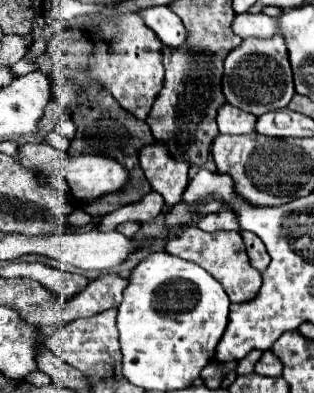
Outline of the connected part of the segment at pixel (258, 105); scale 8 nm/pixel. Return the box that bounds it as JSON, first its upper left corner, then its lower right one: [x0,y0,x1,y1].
[223,36,295,114]

